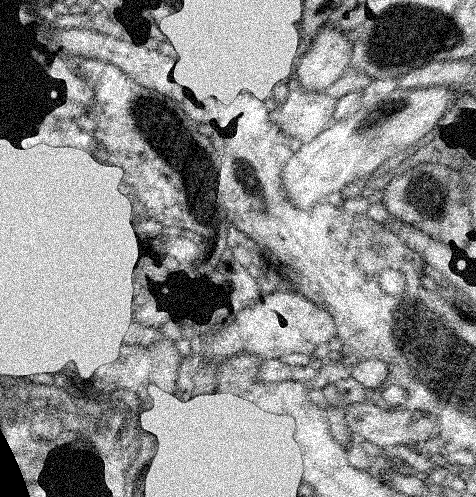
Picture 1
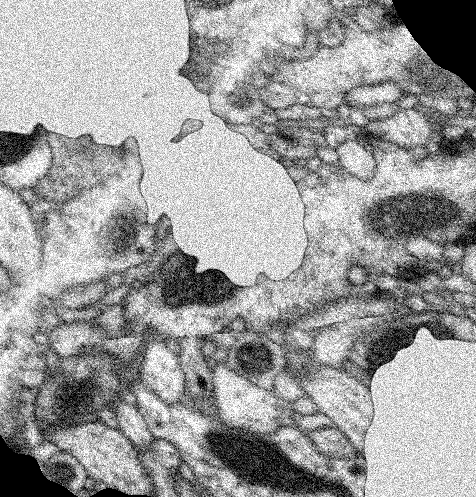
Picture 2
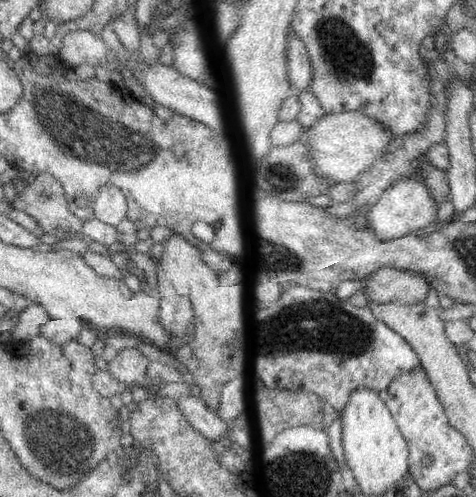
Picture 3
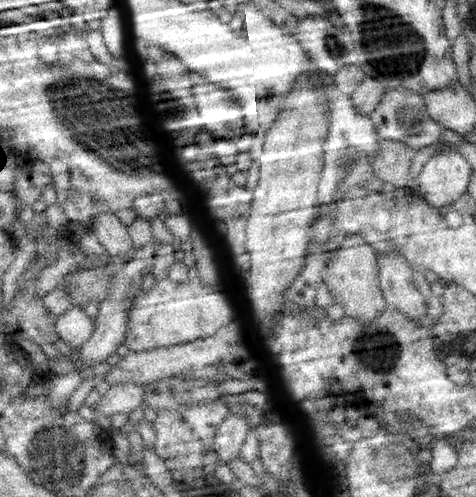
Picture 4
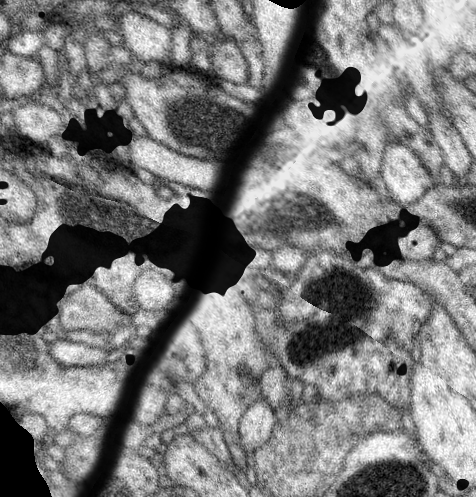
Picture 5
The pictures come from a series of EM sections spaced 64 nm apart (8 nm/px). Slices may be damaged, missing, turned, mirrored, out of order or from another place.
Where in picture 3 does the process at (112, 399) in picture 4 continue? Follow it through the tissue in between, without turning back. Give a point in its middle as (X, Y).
(130, 366)

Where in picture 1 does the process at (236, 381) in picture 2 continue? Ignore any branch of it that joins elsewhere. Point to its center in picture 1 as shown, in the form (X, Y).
(325, 62)

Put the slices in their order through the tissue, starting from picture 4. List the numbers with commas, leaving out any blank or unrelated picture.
4, 1, 3, 5, 2

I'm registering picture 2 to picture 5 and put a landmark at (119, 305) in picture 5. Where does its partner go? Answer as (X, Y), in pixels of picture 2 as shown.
(373, 141)

